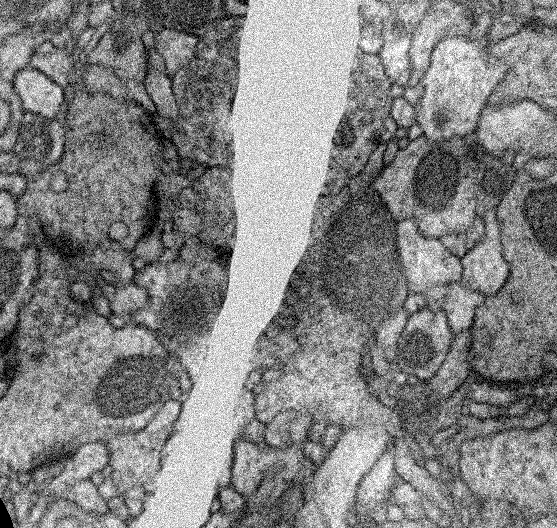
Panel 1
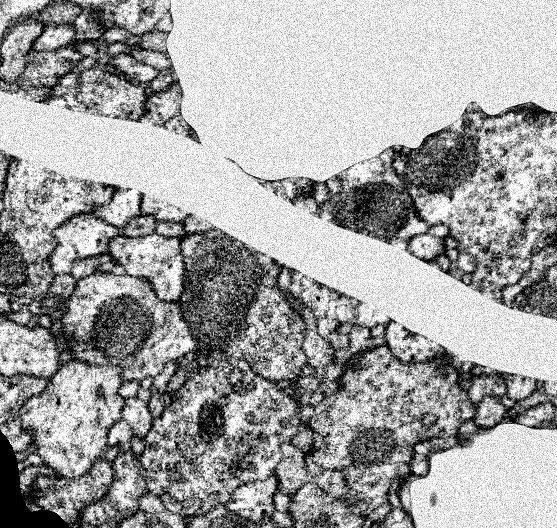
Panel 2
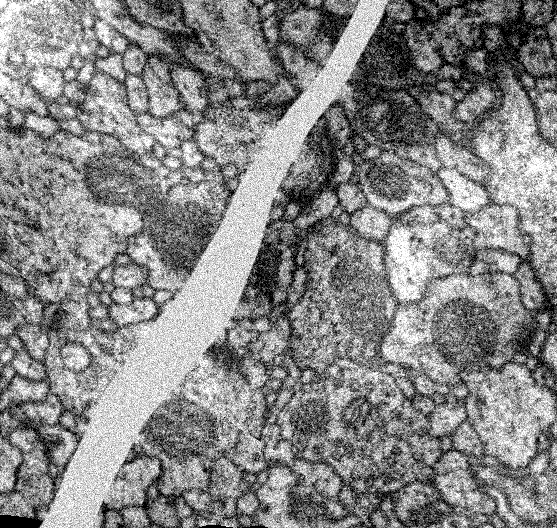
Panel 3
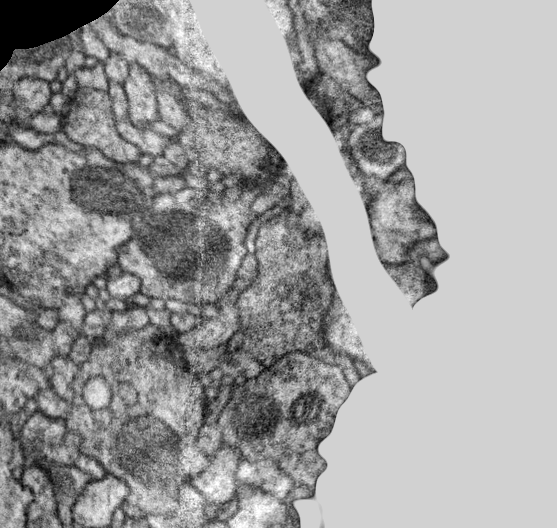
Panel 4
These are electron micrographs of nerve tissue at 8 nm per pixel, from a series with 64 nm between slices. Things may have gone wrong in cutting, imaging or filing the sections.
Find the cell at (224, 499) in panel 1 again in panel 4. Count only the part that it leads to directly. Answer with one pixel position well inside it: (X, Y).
(116, 70)

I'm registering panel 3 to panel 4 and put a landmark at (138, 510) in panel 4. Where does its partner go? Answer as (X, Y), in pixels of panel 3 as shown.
(173, 488)

